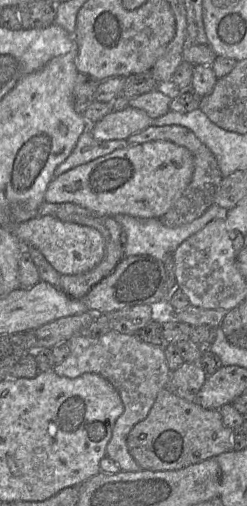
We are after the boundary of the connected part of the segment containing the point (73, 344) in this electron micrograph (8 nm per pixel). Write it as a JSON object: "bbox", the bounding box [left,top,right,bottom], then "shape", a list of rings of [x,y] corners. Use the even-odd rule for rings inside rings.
{"bbox":[53,330,171,471],"shape":[[[115,330],[100,338],[85,337],[78,333],[69,342],[68,357],[56,364],[53,371],[67,378],[94,373],[113,385],[121,397],[124,411],[115,422],[111,439],[106,447],[106,456],[115,461],[122,471],[143,470],[128,451],[127,437],[132,428],[148,416],[158,393],[167,386],[171,370],[166,361],[164,347],[144,343],[135,335],[122,334]]]}

